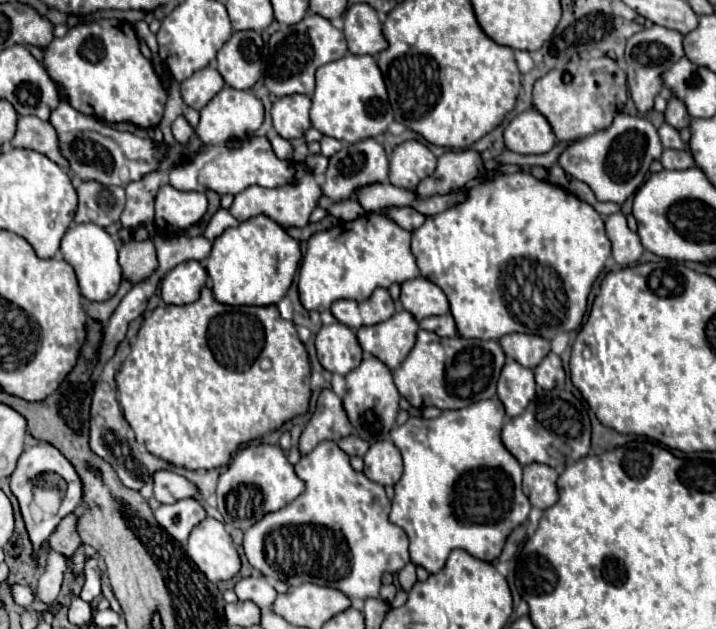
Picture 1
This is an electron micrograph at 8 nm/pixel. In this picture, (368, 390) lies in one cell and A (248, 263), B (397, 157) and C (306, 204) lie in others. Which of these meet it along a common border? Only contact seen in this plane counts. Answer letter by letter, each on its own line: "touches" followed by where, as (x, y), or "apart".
A: apart
B: apart
C: apart

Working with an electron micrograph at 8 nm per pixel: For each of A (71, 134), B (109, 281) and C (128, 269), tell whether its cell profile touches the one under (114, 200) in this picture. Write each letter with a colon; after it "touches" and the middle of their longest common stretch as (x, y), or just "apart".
A: touches (103, 183)
B: touches (91, 224)
C: apart

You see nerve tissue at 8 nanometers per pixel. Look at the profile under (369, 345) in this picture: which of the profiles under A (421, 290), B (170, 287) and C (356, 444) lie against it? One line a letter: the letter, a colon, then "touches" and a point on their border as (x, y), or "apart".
A: touches (409, 313)
B: apart
C: apart

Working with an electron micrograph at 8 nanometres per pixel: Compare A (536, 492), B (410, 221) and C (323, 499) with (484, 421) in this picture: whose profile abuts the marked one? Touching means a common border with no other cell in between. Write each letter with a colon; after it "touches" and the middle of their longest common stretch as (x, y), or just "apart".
A: touches (523, 491)
B: apart
C: touches (401, 528)

